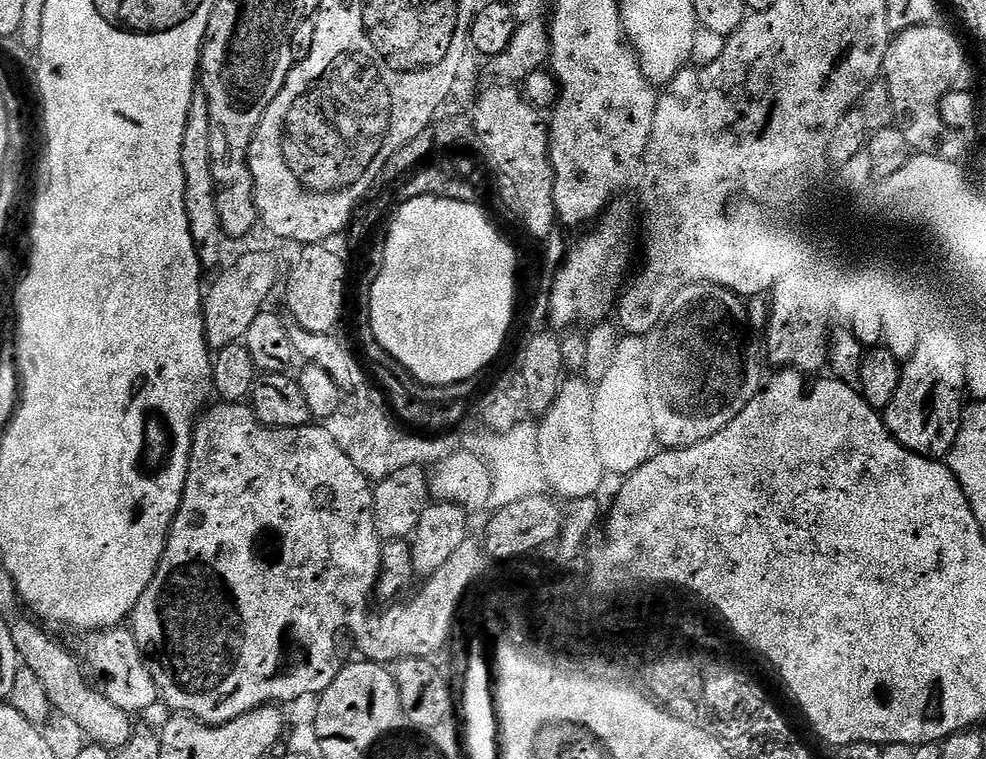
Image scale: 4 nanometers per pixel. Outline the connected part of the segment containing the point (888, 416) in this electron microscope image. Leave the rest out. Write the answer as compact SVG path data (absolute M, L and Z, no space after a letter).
M925 331L924 336L918 342L918 350L914 350L914 354L909 360L903 361L902 371L900 373L900 385L894 394L894 398L888 403L887 408L883 409L882 419L884 425L888 427L888 431L895 436L896 441L904 448L909 448L912 452L919 452L921 456L929 458L944 458L951 453L954 442L958 438L958 430L960 429L960 421L966 411L966 403L964 404L964 392L966 396L966 385L968 382L968 349L963 339L959 340L952 332L932 332Z

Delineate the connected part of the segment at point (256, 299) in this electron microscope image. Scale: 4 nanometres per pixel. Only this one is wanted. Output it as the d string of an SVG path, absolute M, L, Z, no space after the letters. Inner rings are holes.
M248 252L217 278L216 285L207 289L204 298L204 339L209 349L224 350L243 341L250 330L250 322L265 311L267 304L264 303L271 298L279 276L280 268L270 253Z

